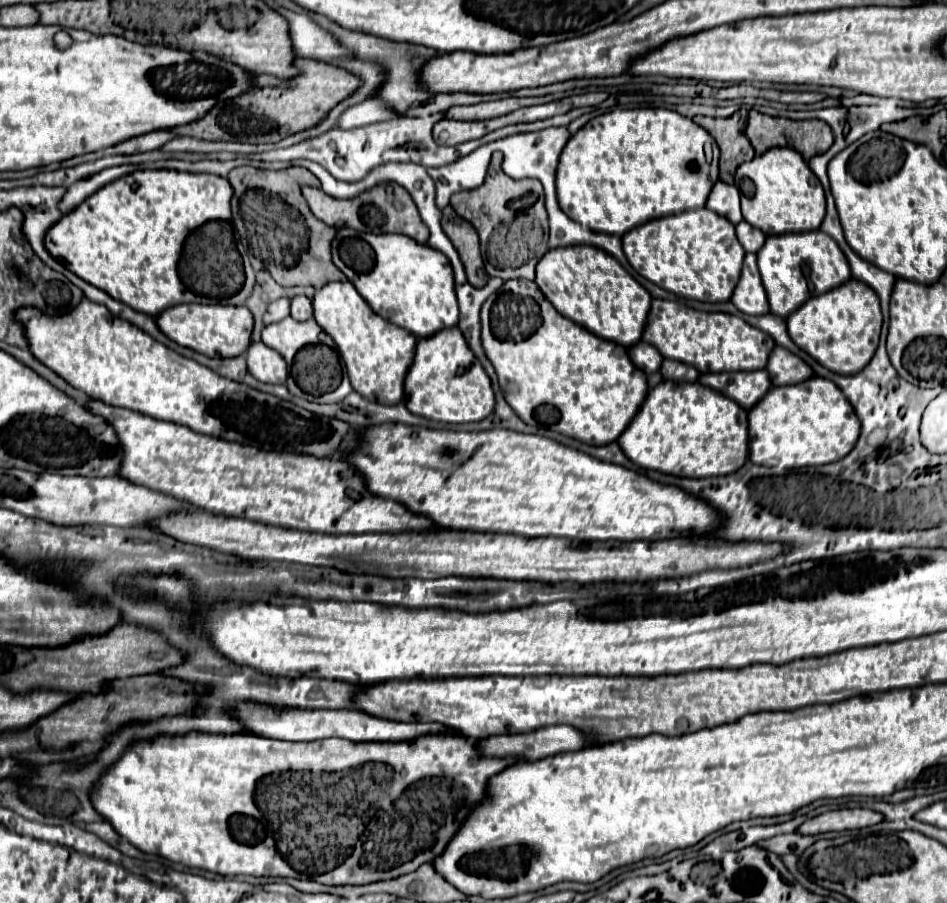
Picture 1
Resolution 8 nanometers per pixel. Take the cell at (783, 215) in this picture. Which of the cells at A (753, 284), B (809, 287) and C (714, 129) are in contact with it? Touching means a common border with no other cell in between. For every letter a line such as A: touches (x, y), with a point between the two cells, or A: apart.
A: apart
B: touches (792, 232)
C: touches (738, 166)

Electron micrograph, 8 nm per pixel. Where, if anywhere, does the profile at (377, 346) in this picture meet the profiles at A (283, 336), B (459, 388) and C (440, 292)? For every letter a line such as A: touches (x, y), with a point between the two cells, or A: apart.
A: touches (319, 325)
B: touches (408, 370)
C: touches (379, 314)

